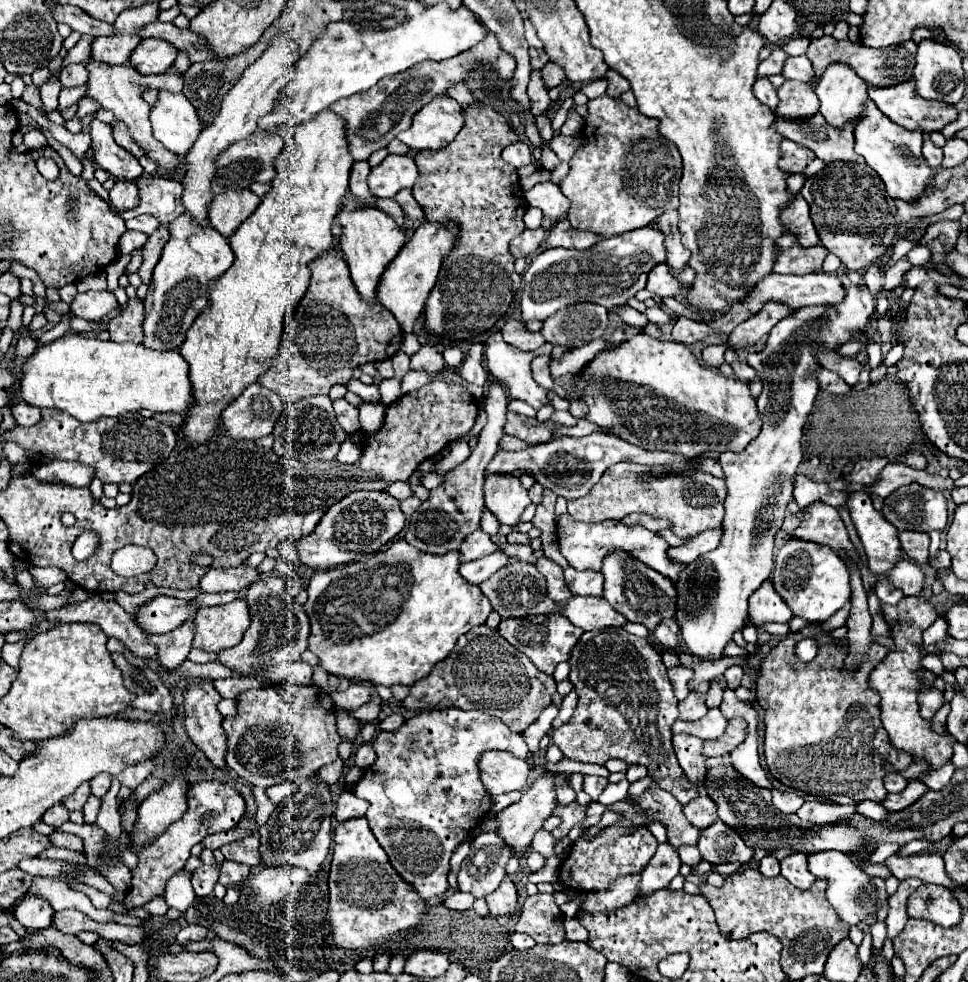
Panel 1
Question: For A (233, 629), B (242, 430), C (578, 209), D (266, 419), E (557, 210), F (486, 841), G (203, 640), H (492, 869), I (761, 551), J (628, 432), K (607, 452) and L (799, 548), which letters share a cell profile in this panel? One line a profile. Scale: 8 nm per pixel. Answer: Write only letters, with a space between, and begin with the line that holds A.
A G
B D
C
E
F H
I
J
K
L

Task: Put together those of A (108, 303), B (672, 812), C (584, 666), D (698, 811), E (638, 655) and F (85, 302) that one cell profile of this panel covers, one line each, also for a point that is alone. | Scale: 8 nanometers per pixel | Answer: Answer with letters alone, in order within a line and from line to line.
A F
B
C E
D

